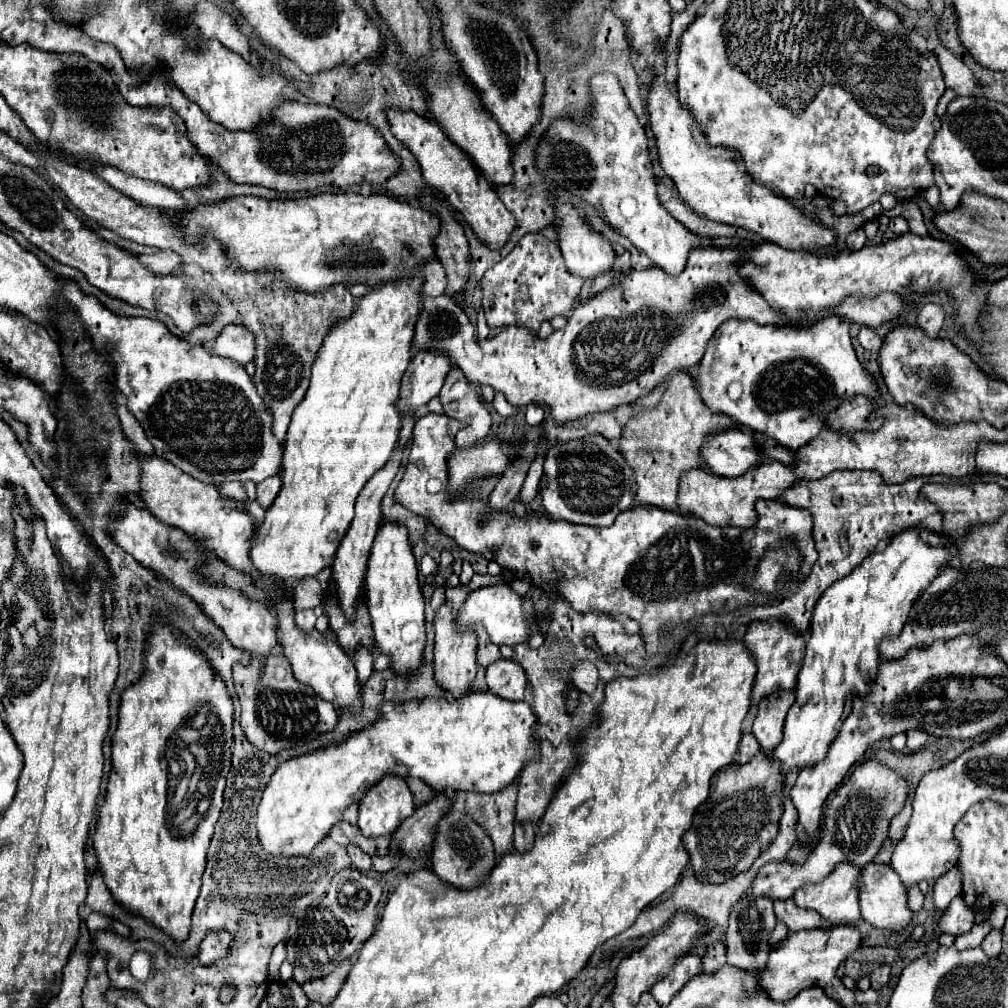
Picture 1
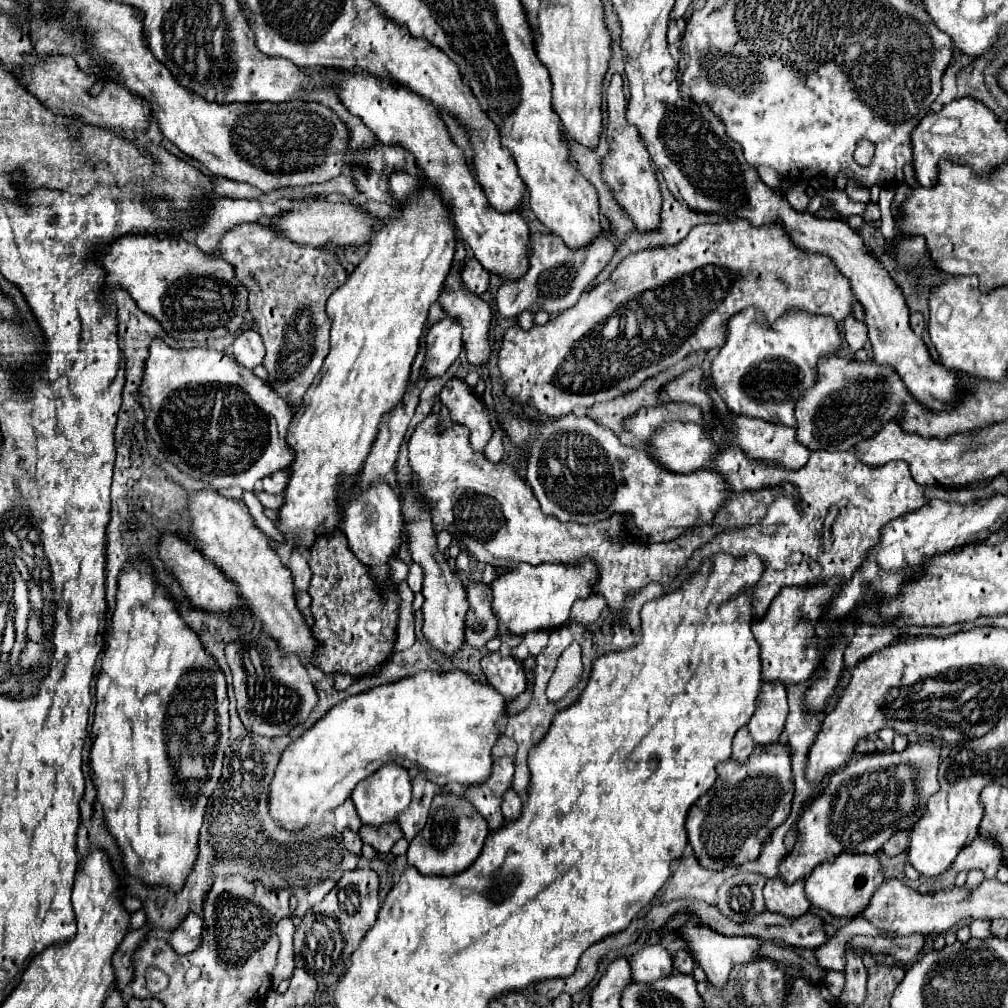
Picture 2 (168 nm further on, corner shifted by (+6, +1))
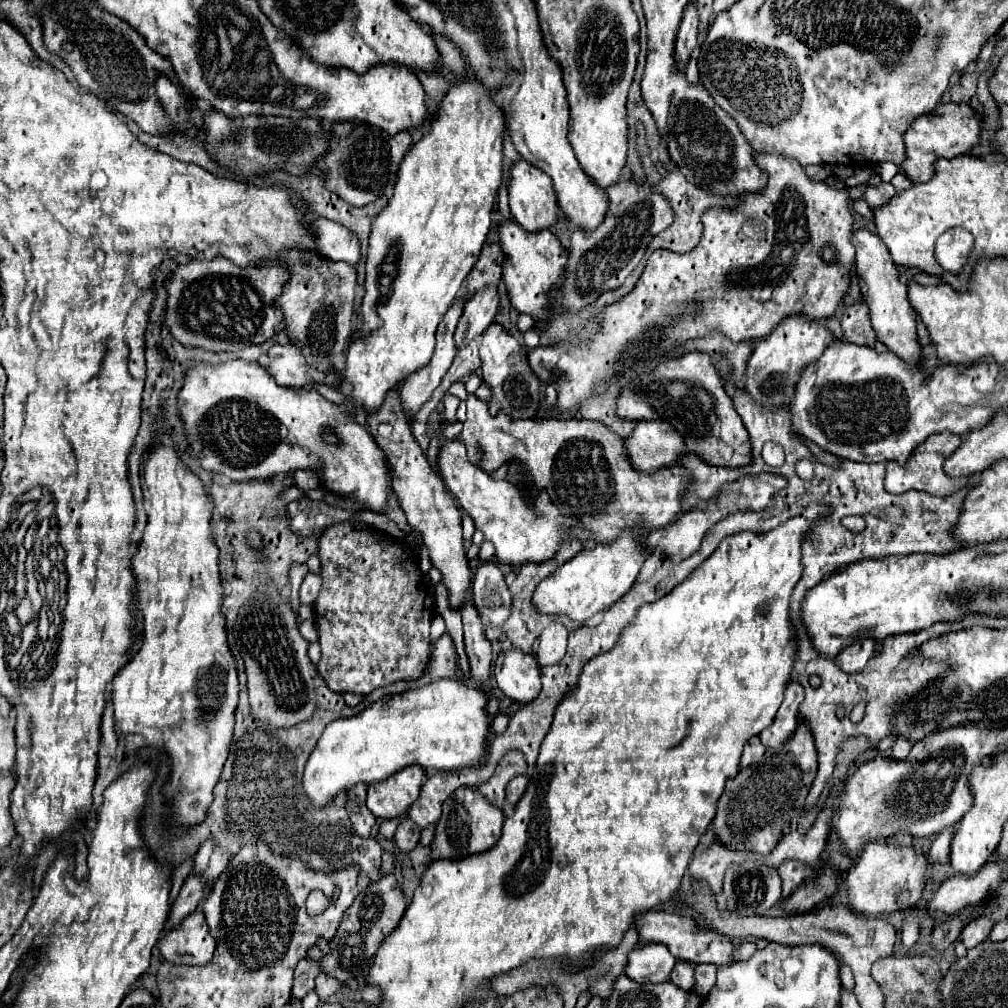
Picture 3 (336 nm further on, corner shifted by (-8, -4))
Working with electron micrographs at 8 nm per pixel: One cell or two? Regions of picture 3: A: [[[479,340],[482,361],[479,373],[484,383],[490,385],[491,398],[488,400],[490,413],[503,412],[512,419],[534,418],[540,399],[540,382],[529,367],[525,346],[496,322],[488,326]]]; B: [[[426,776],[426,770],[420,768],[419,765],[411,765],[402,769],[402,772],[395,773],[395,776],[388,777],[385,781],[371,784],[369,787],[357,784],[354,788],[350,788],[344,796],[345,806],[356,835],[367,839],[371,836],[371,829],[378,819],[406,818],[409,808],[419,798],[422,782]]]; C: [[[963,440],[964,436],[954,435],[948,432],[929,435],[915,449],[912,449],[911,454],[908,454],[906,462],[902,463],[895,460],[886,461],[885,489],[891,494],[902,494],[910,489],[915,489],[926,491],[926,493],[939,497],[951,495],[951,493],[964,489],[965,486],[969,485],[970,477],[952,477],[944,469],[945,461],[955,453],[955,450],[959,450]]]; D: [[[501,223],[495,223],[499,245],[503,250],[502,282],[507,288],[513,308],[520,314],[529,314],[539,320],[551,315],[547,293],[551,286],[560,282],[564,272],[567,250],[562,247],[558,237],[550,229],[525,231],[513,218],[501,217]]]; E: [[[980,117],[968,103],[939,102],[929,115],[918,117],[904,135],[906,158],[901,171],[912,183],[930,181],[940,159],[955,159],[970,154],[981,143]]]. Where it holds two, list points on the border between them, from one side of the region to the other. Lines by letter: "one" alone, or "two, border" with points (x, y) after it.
A: one
B: two, border (366, 787), (366, 806), (377, 819)
C: one
D: one
E: one

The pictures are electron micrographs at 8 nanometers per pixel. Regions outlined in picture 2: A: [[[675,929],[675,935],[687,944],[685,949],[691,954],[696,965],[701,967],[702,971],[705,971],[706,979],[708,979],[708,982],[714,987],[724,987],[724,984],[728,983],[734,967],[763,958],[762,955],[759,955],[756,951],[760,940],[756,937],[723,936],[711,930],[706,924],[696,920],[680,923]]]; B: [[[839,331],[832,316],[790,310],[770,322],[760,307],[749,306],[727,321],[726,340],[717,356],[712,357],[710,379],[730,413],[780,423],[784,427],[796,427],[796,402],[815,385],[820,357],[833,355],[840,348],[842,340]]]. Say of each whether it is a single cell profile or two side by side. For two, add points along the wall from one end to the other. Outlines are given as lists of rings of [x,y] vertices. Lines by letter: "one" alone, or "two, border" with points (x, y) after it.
A: one
B: one

